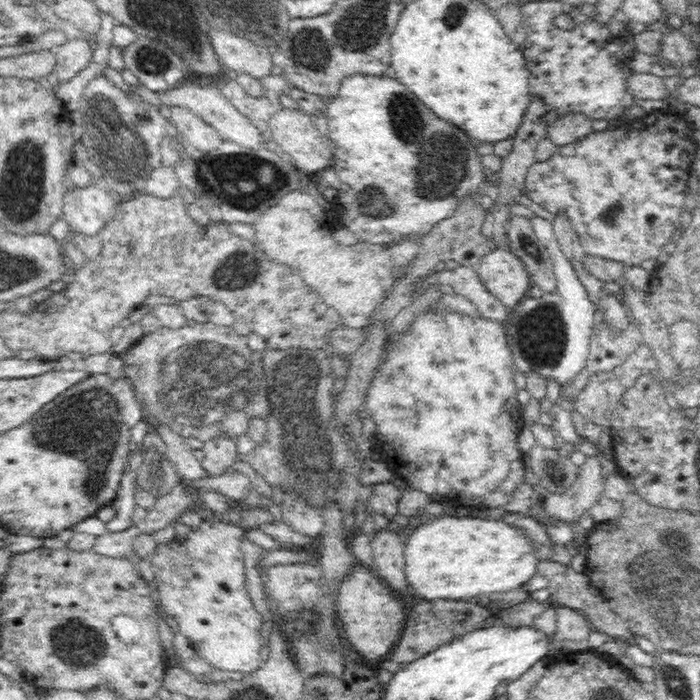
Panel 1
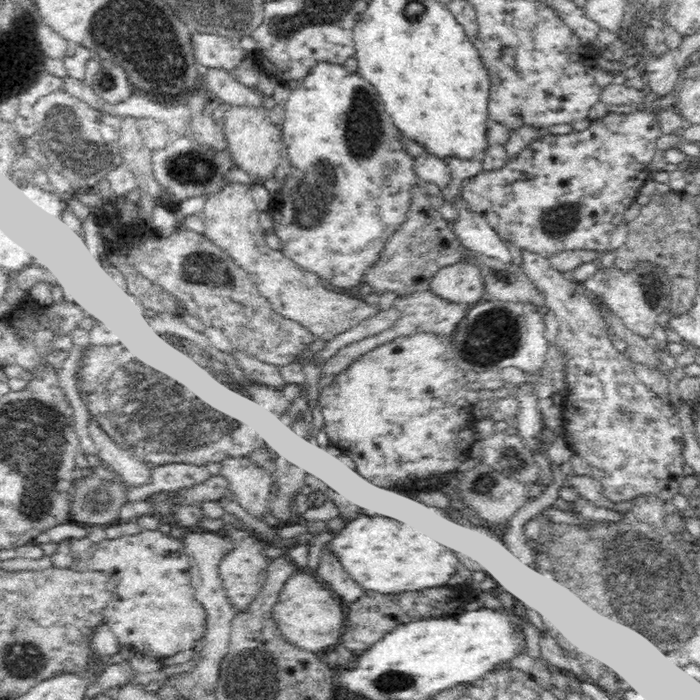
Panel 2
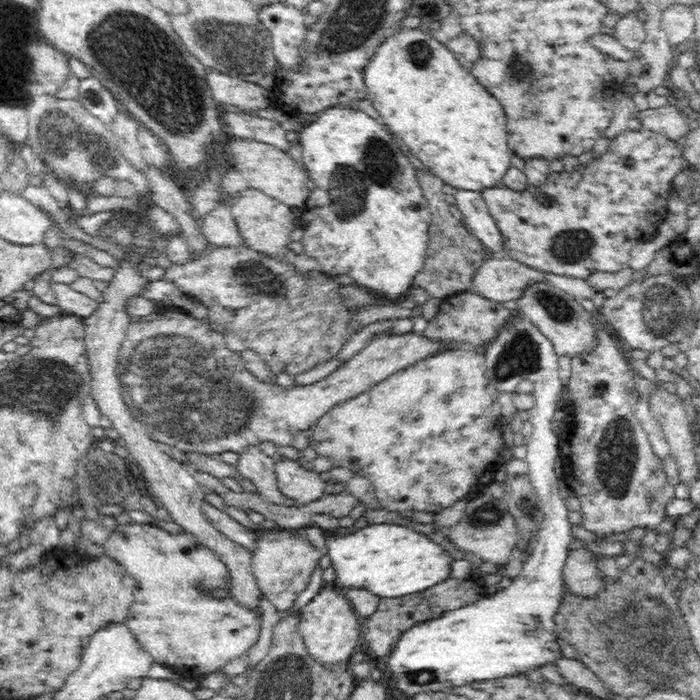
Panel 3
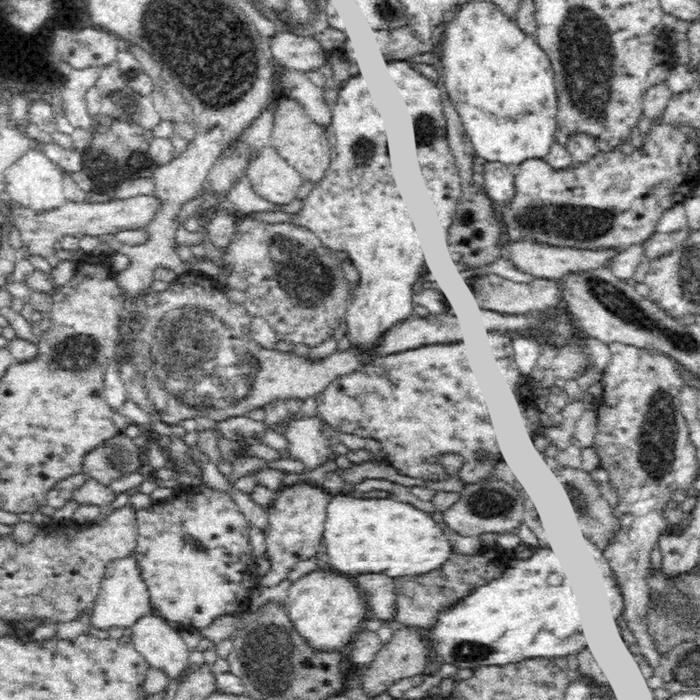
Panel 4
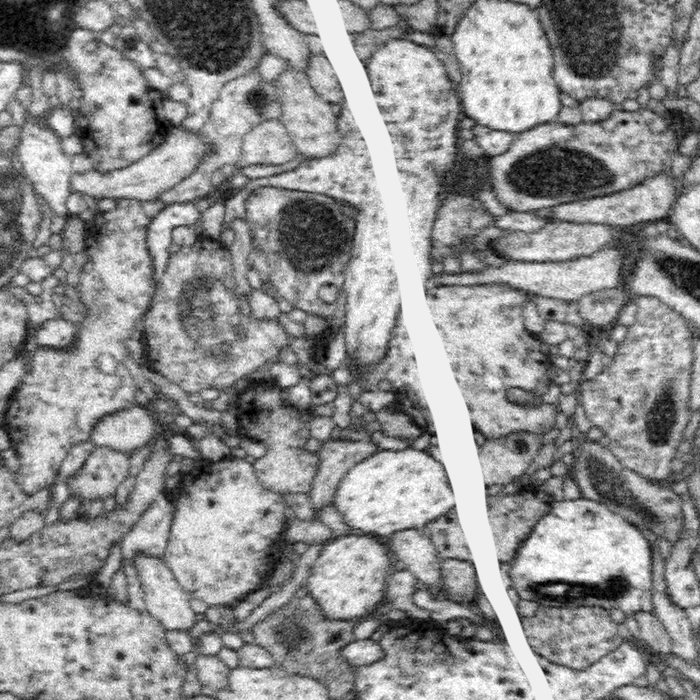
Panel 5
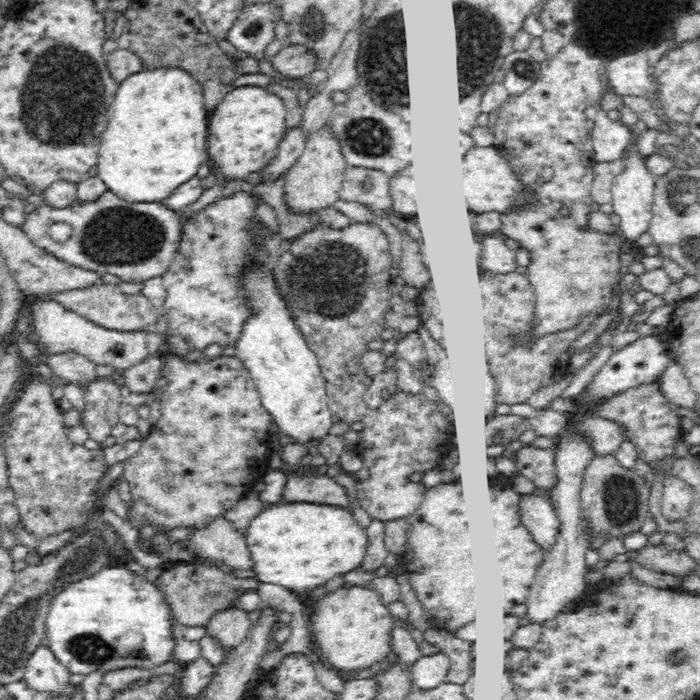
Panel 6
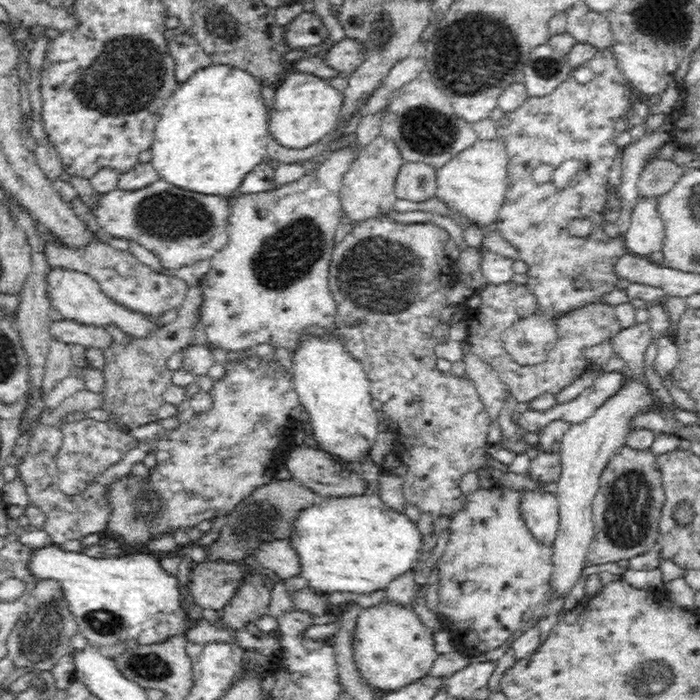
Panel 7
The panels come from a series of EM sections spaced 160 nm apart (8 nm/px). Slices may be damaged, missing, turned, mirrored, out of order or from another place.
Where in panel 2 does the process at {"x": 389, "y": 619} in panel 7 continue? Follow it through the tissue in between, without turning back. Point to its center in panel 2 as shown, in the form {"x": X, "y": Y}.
{"x": 309, "y": 615}

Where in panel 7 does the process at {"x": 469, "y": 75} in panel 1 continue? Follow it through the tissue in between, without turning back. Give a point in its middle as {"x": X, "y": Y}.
{"x": 213, "y": 128}

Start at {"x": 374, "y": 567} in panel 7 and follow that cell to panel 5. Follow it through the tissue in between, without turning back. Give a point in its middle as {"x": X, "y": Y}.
{"x": 390, "y": 491}

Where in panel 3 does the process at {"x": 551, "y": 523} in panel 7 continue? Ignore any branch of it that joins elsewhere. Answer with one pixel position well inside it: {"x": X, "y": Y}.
{"x": 113, "y": 658}

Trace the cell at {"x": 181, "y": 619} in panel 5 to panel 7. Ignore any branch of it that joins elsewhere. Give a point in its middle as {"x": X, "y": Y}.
{"x": 584, "y": 449}

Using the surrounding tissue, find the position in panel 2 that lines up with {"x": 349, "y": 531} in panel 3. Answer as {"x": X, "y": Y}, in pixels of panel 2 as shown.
{"x": 325, "y": 526}

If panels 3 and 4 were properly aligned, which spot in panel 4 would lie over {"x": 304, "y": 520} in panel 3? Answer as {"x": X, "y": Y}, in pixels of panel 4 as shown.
{"x": 313, "y": 486}

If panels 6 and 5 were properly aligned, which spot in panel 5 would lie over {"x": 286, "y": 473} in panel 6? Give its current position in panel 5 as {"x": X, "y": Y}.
{"x": 391, "y": 423}

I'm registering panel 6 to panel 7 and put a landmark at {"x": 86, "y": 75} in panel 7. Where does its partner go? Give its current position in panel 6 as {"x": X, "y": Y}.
{"x": 23, "y": 102}

